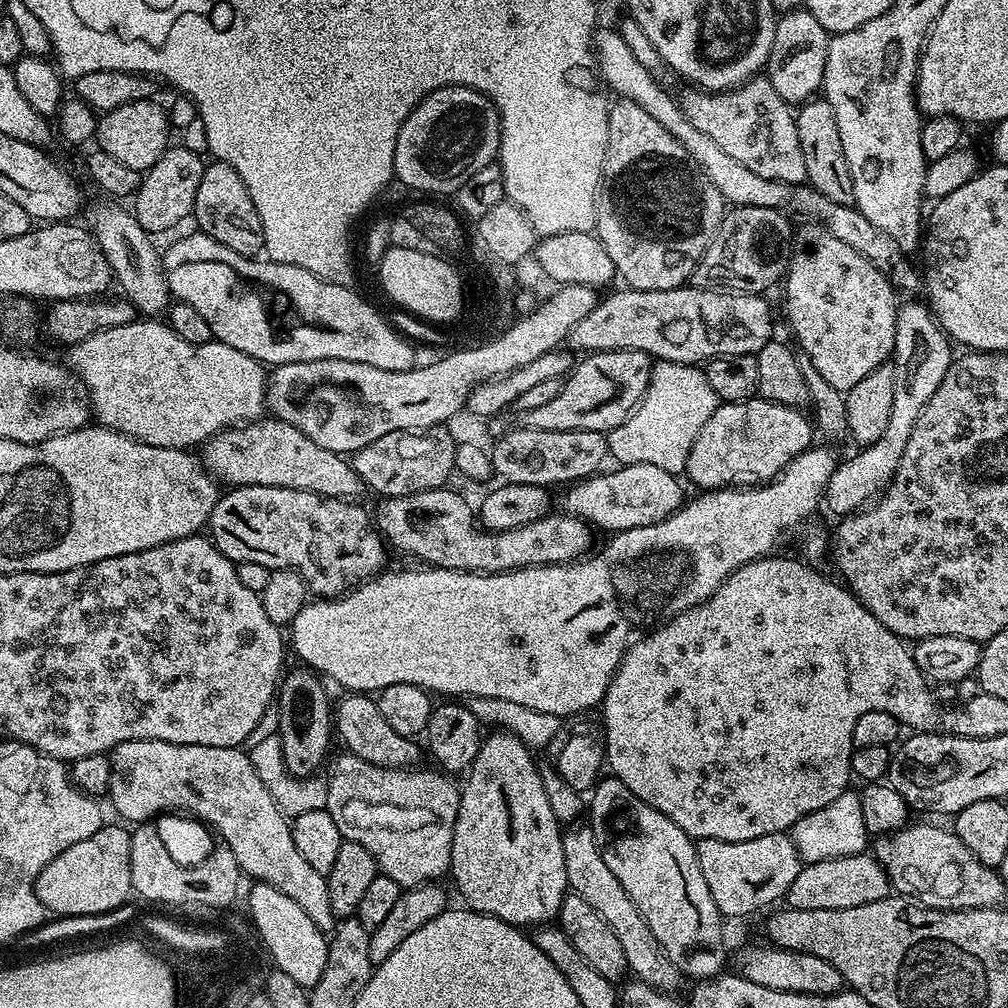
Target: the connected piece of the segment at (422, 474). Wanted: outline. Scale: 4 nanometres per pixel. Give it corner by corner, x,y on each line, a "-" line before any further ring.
437,426
427,429
425,434
416,430
391,431
353,453
350,463
359,474
361,483
384,498
408,496
410,493
441,487
455,471
456,440
448,430
447,427

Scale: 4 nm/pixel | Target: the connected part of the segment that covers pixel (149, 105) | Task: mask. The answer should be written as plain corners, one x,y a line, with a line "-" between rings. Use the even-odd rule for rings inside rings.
155,99
126,102
126,106
118,106
118,110
103,113
96,125
94,137
95,143
100,143
97,144
99,151
110,154
110,158
122,162
122,166
130,166
130,170
141,174
147,172
170,146
168,114
156,103

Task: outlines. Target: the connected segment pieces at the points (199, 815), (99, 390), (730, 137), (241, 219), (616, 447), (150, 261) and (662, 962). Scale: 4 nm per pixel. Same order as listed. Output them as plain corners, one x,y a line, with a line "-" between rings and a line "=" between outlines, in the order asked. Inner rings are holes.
131,740
114,746
112,751
107,753
107,758
110,762
110,786
107,795
112,796
112,804
121,816
121,821
148,822
161,814
176,813
187,814
203,822
209,829
217,828
220,831
219,839
234,854
245,877
253,876
253,881
274,886
274,890
282,890
286,898
294,898
294,902
298,902
298,906
306,910
314,926
318,926
325,934
331,933
336,927
338,917
330,910
330,894
325,873
314,870
314,866
310,866
310,862
306,862
302,854
298,854
289,817
278,810
275,798
270,794
270,790
266,790
262,778
258,778
248,752
243,747
219,748
175,744
165,740
=
137,318
126,326
114,326
90,334
67,349
67,367
76,373
88,392
93,417
105,428
113,428
143,444
192,450
223,428
243,426
261,419
266,412
266,368
259,360
234,350
234,346
212,339
208,344
182,342
167,323
156,318
=
757,74
745,84
727,92
705,92
695,86
678,96
680,108
709,138
714,138
730,158
742,162
746,170
754,170
761,178
783,184
807,181
806,161
802,159
802,142
798,142
798,126
793,105
778,98
778,90
770,86
767,75
=
218,159
211,163
205,167
202,182
198,182
198,194
192,207
195,227
210,238
220,240
222,246
243,256
255,257
264,247
264,235
258,210
246,190
246,182
238,178
238,170
234,170
234,166
=
656,360
644,397
622,426
607,433
608,455
617,465
650,462
650,466
662,466
667,472
683,473
694,438
720,404
703,367
=
104,202
102,204
89,210
86,218
87,227
92,236
99,244
99,248
103,252
103,256
107,260
107,264
111,266
113,279
117,285
121,286
121,292
133,305
135,305
137,313
144,316
158,316
161,315
169,305
170,293
168,291
168,284
165,282
163,257
161,256
159,247
156,248
152,242
153,237
145,231
144,227
137,222
135,215
128,209
128,211
116,204
116,202
=
580,826
569,827
564,832
564,857
569,889
575,895
581,896
589,906
594,906
594,911
602,917
602,922
606,922
606,926
614,930
618,942
622,945
622,954
626,954
628,972
634,974
635,979
649,984
652,988
676,990
672,988
678,987
680,980
682,981
678,966
670,962
666,950
662,950
662,942
654,938
650,926
646,926
646,918
638,914
638,906
630,902
630,894
622,890
622,882
618,882
610,866
602,862
602,854
598,850
592,829
587,826
576,827

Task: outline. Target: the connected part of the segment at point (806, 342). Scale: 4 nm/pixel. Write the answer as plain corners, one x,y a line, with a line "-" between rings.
805,223
805,228
795,233
792,245
792,258
788,261
786,279
783,281
784,300
788,303
788,320
792,323
792,332
796,335
799,351
810,354
814,370
834,386
834,390
847,393
870,370
885,363
892,355
894,346
894,326
898,307
894,285
885,273
875,268
858,250
846,246
846,242
834,238
823,226

